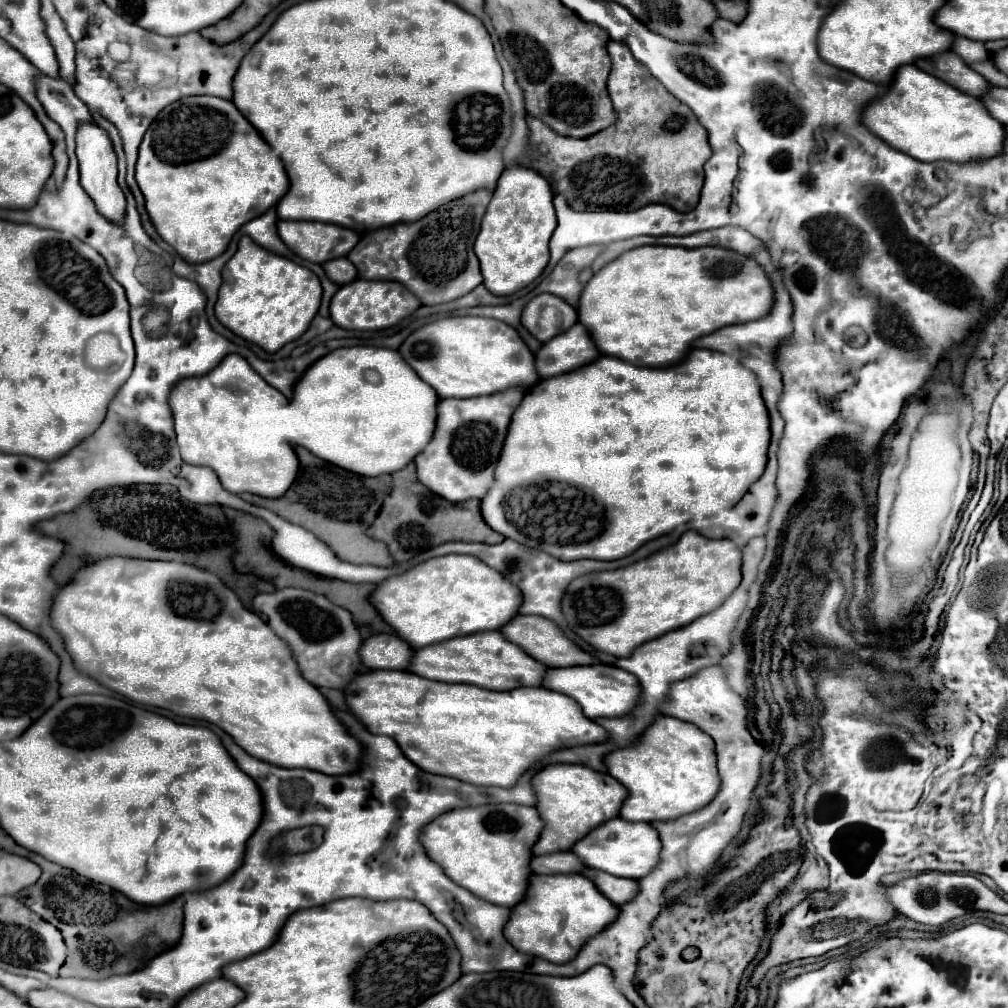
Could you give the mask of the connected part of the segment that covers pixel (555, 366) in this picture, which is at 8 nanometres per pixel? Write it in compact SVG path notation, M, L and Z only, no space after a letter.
M576 323L568 329L568 333L560 333L558 337L546 341L534 355L534 365L538 369L538 377L548 379L588 365L596 357L598 349L594 347L590 335L584 325Z

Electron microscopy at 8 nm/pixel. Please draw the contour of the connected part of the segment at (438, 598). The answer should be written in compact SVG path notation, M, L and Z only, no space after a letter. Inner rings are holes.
M442 555L422 561L408 571L376 585L368 601L398 637L420 649L458 635L496 631L514 615L522 603L520 591L494 573L488 565L470 555ZM424 637L424 639L418 639Z

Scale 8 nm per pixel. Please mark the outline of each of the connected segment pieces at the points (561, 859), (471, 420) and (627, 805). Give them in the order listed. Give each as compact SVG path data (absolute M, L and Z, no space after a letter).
M570 851L570 853L548 853L542 857L532 857L530 869L534 869L534 873L554 875L554 873L580 873L584 865Z
M506 389L506 393L498 393L498 397L440 399L436 405L438 417L434 435L426 449L414 457L418 479L448 501L464 501L470 497L482 499L492 485L508 423L524 393L526 389Z
M658 715L646 737L630 749L616 749L604 757L608 773L628 789L620 817L626 821L670 821L708 805L720 787L714 741L692 723Z

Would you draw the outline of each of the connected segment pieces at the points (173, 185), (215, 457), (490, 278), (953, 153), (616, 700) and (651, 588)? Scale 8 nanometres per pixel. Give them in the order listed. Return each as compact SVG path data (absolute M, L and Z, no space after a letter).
M200 95L184 97L164 107L148 127L136 163L136 181L146 199L146 211L160 237L190 263L210 261L226 251L234 233L248 221L274 207L288 189L280 157L242 117L232 101Z
M230 353L226 355L218 367L214 367L210 373L206 375L200 375L200 377L186 377L186 379L180 379L174 387L172 387L172 393L170 393L170 409L172 409L172 417L174 417L174 431L176 431L176 437L178 437L178 447L180 447L180 455L186 463L190 465L206 465L206 467L212 467L216 473L218 473L218 479L222 481L222 487L228 489L230 493L256 493L256 495L262 495L262 497L282 497L286 493L286 489L292 485L294 477L296 477L296 471L298 471L298 457L296 457L296 447L302 447L302 445L294 445L290 443L290 437L288 437L288 423L286 423L286 417L290 417L290 411L286 409L288 403L292 401L286 398L280 391L276 391L272 385L268 385L250 365L248 361L242 357L242 355L236 355L236 353Z
M512 165L502 171L494 197L482 217L474 253L480 261L484 287L494 295L512 295L530 285L546 267L550 253L548 241L556 229L550 183L534 169Z
M916 65L898 69L894 85L890 85L884 95L864 105L862 125L890 147L928 163L938 159L964 163L980 157L994 157L1002 149L1004 141L1004 125L994 121L978 99L938 81Z
M574 665L570 669L550 669L546 673L546 689L564 693L572 697L580 707L582 713L588 719L598 719L598 717L622 717L634 709L634 705L640 699L640 685L638 679L614 665Z
M686 531L674 545L632 565L574 579L562 597L562 615L568 627L594 649L630 657L638 645L714 611L738 583L740 549L726 539L706 539L696 531Z

